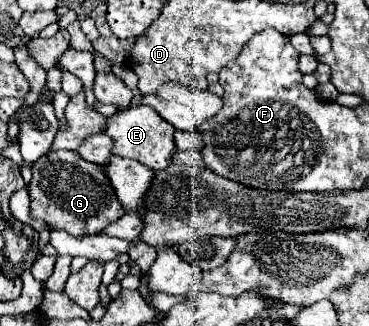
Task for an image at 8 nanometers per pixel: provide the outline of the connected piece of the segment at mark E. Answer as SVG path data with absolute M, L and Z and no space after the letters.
M133 105L121 113L107 117L107 125L103 133L113 139L113 149L111 149L113 155L135 159L153 171L165 169L169 165L169 159L175 153L173 125L165 123L165 119L161 119L151 107L145 107L145 105Z

